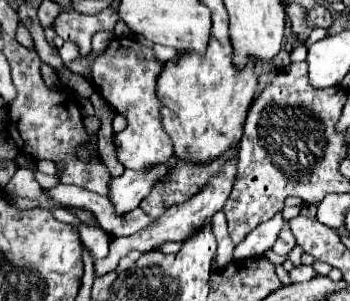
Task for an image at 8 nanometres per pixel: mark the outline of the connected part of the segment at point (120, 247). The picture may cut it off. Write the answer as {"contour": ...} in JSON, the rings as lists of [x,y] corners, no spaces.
{"contour":[[[236,157],[228,159],[228,161],[222,165],[222,171],[216,173],[194,197],[190,197],[188,201],[184,201],[184,203],[180,203],[180,205],[170,207],[162,217],[158,217],[158,219],[156,219],[152,225],[148,225],[146,229],[142,229],[142,231],[138,231],[138,233],[134,233],[134,235],[130,235],[130,237],[114,237],[114,239],[110,241],[110,251],[108,251],[108,255],[94,261],[94,271],[96,271],[96,275],[106,275],[106,273],[114,271],[114,269],[118,267],[118,261],[120,261],[124,255],[128,255],[130,251],[148,253],[148,251],[160,247],[162,243],[186,241],[186,239],[190,239],[194,233],[198,233],[198,231],[212,219],[214,213],[222,211],[222,207],[224,207],[224,203],[226,203],[226,199],[228,199],[228,195],[230,195],[230,191],[232,191],[234,179],[236,179],[236,165],[238,165]]]}

